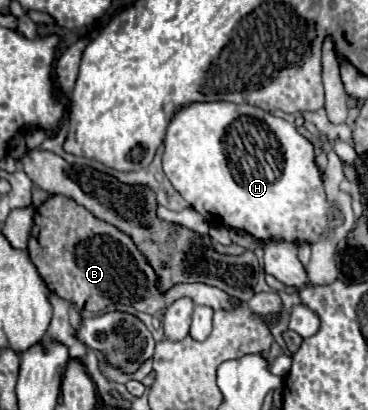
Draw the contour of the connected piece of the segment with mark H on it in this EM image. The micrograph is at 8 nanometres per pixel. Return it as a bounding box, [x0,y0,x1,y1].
[162,102,342,244]

